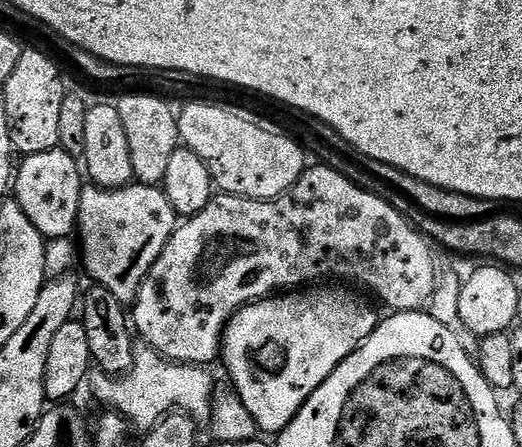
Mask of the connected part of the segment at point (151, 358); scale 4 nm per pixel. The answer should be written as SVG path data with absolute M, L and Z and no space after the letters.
M141 346L134 351L133 367L123 376L109 376L100 370L90 371L87 388L93 391L93 396L101 404L106 404L106 409L112 410L116 415L122 416L134 429L148 430L154 428L164 416L174 410L180 410L194 422L208 422L211 418L211 398L213 397L214 377L209 377L210 369L196 364L174 364L165 359L153 348Z

